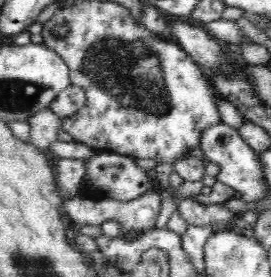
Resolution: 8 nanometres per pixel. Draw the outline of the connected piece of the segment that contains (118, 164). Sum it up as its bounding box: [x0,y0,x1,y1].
[83,149,155,201]

